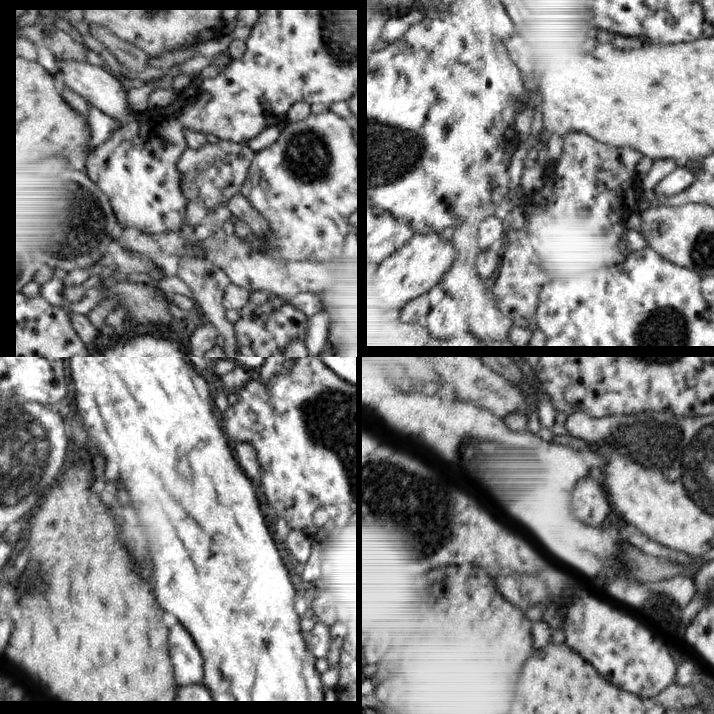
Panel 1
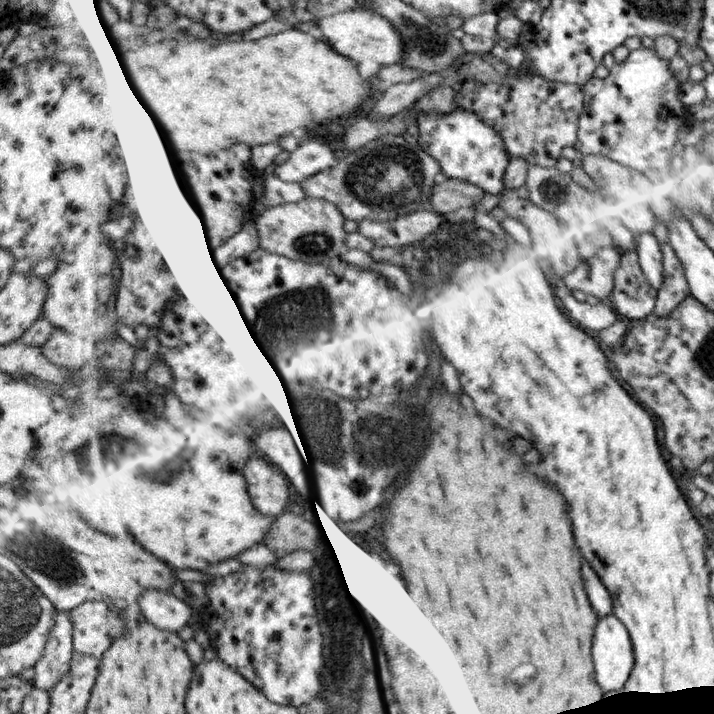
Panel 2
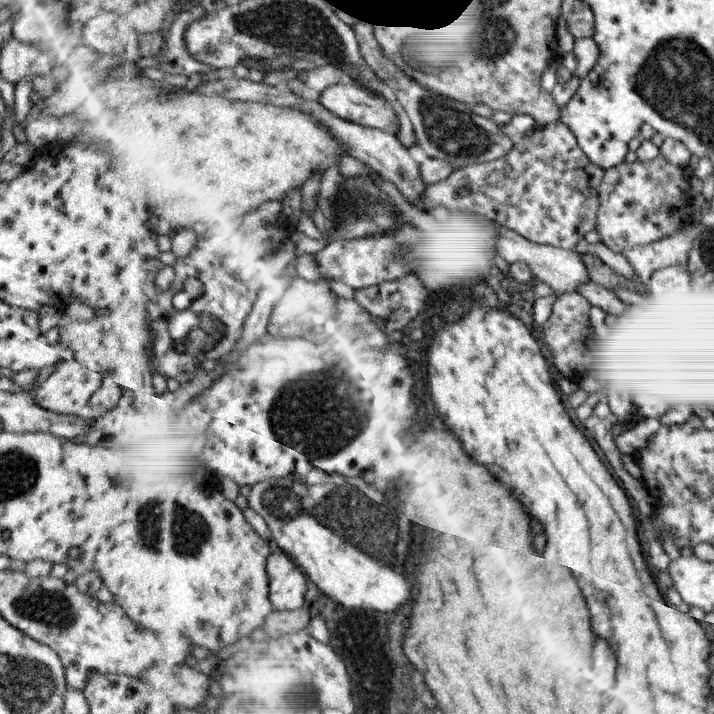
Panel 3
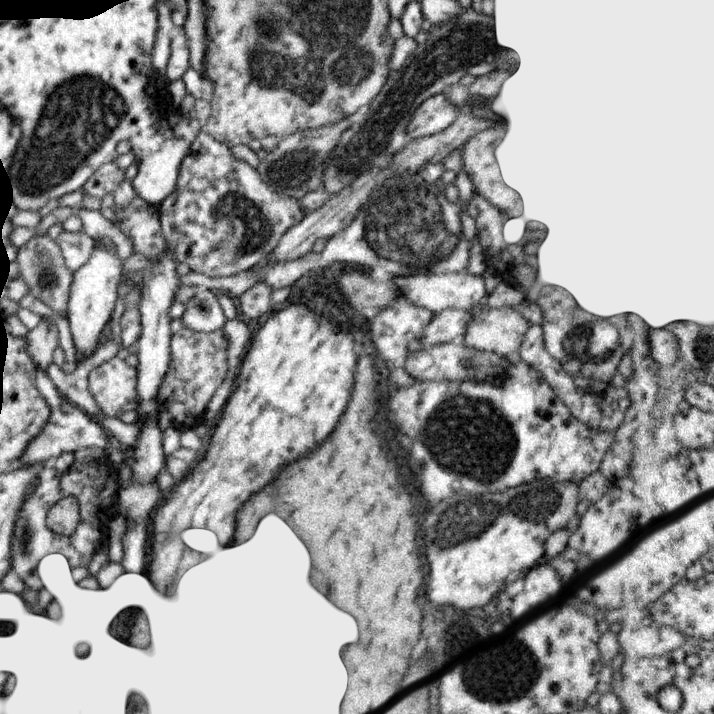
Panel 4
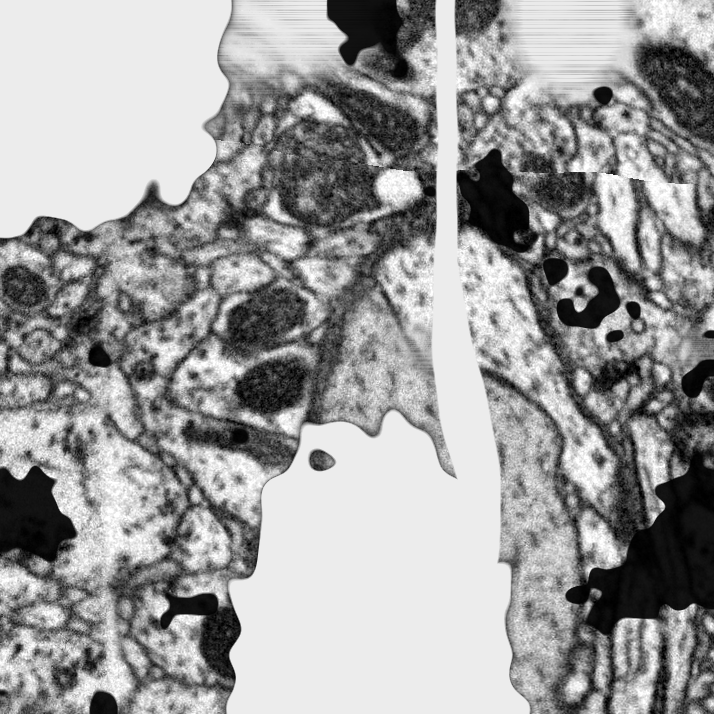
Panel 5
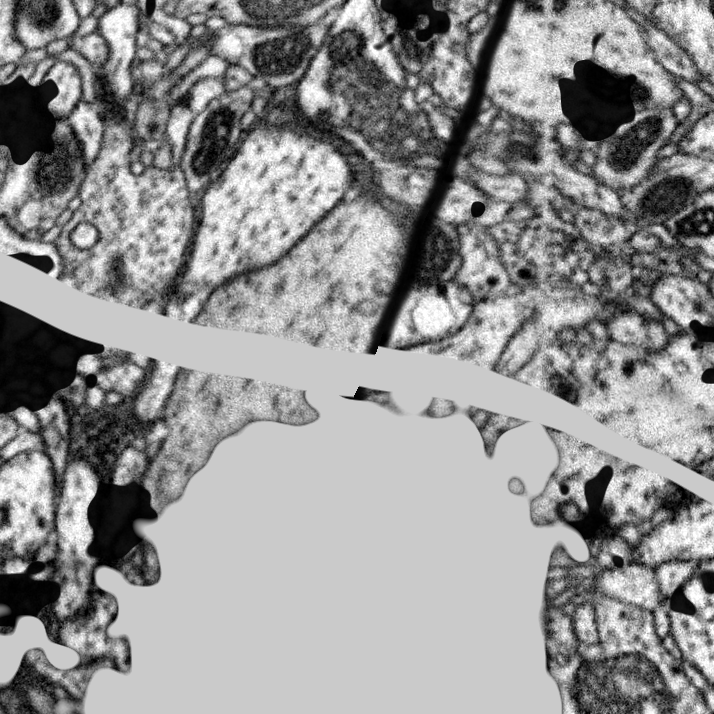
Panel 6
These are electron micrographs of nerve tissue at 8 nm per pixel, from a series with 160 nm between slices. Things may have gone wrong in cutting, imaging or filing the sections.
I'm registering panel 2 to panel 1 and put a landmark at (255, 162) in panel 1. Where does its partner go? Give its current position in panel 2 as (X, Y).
(584, 103)

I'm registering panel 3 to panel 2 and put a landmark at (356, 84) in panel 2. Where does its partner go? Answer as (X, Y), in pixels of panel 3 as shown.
(384, 159)

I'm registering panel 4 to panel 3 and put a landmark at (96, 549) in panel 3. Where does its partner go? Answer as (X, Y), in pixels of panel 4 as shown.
(699, 517)

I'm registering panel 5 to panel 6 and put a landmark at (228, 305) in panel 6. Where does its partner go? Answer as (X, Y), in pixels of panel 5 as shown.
(498, 377)

